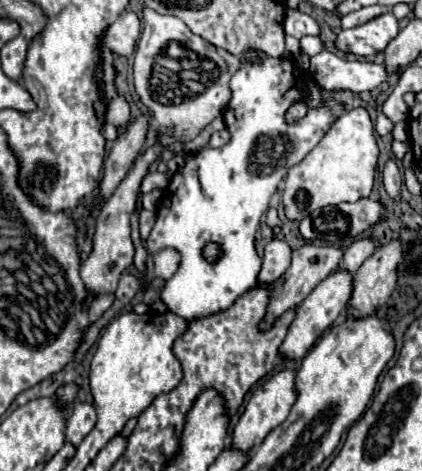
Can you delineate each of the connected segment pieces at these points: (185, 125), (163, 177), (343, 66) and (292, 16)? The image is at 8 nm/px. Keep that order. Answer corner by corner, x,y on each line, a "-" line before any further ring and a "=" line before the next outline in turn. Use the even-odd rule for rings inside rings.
144,9
144,31
134,55
134,87
140,101
148,107
152,119
158,123
158,143
172,145
176,141
192,141
208,123
212,123
228,105
230,89
228,81
238,71
240,59
230,55
224,49
208,45
202,37
194,35
184,21
172,15
160,15
152,9
-
170,41
178,41
184,47
190,47
198,57
212,61
214,65
204,65
204,69
194,69
186,73
172,73
168,69
156,67
156,57
164,53
=
168,169
166,173
160,173
160,171
150,173
150,175
144,177
140,191
142,191
142,193
150,193
152,189
166,189
170,177
172,177
172,171
170,171
170,169
=
322,51
322,53
318,53
318,55
314,55
312,59
310,59
310,75
316,79
316,83
320,85
320,87
324,87
324,89
328,89
328,91
340,91
340,89
350,89
350,91
354,91
354,93
362,93
362,91
372,91
372,89
376,89
380,83
384,83
384,81
390,81
390,77
396,77
396,73
394,75
390,75
386,69
384,69
384,65
376,65
376,63
372,63
372,61
354,61
354,59
340,59
340,57
336,57
334,53
330,53
330,51
=
286,9
286,19
284,19
284,31
286,35
292,35
296,39
304,37
304,35
320,35
320,27
318,23
294,9

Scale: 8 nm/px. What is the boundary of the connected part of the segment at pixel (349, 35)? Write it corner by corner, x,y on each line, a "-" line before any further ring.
388,11
364,25
344,29
338,39
336,47
344,53
372,57
386,49
386,45
398,35
398,19

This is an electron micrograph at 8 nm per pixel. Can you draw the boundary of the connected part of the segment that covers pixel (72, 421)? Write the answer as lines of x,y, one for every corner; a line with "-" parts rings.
76,403
68,415
66,421
66,441
70,441
74,447
82,443
82,439
92,431
96,425
96,411
88,403

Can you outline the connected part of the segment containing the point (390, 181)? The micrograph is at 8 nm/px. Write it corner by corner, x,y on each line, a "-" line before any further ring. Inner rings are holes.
388,161
384,167
384,187
388,191
390,197
398,197
400,195
400,187
402,187
402,173
396,167
394,161

